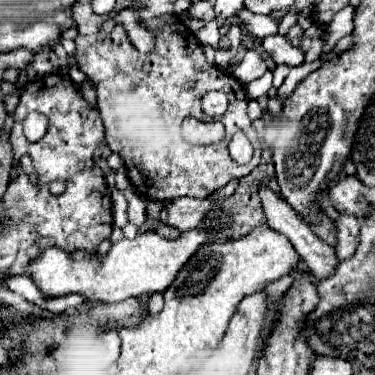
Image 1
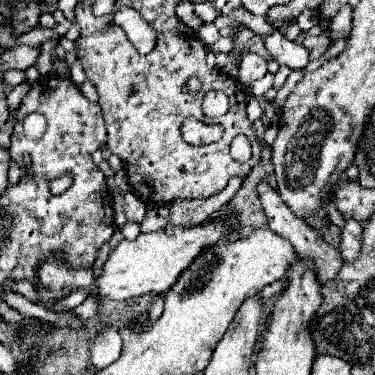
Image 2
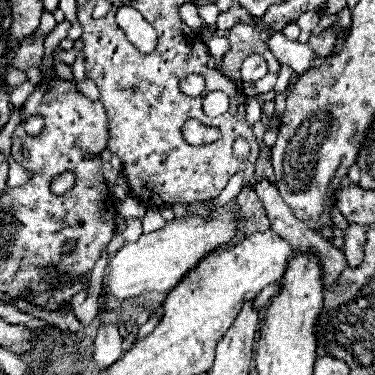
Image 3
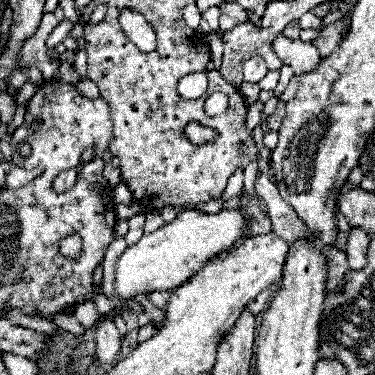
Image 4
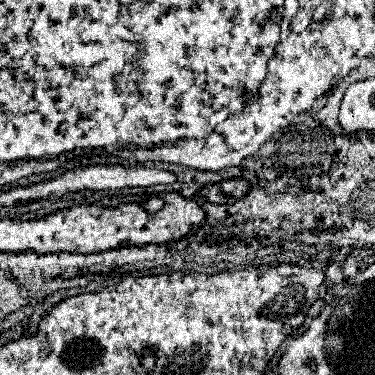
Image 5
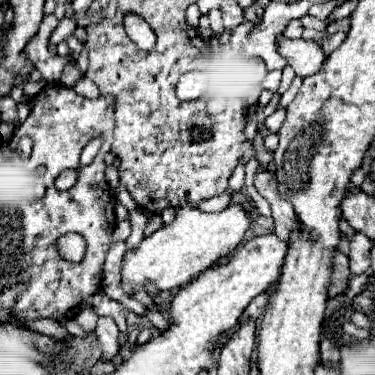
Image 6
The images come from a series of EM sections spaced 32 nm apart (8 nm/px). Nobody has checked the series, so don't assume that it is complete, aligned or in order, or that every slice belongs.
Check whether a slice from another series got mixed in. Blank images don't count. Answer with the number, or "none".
5

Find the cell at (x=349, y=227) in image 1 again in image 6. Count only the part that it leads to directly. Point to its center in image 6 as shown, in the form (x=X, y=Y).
(x=362, y=246)

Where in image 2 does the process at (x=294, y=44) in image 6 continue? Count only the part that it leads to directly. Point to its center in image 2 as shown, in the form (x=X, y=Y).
(x=296, y=55)

